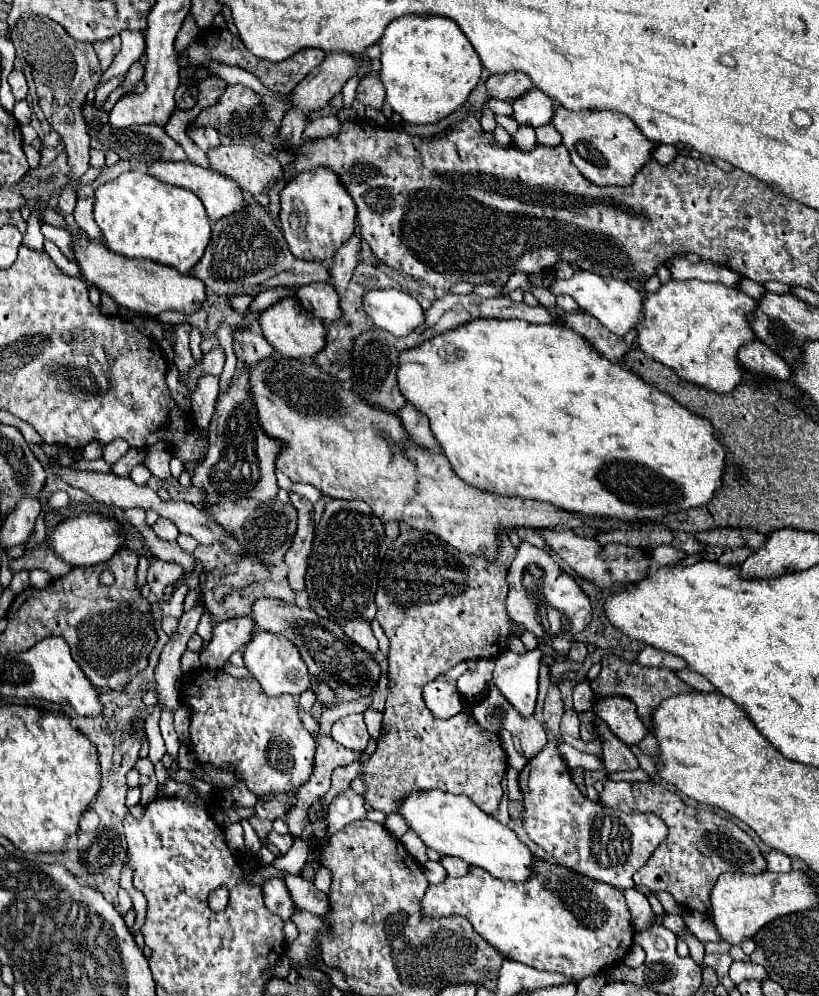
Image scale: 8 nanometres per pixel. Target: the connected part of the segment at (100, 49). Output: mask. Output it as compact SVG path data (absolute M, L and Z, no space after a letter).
M114 35L114 37L106 39L106 41L96 41L96 43L94 43L94 49L96 49L96 55L98 55L98 59L100 59L102 69L108 69L110 63L112 63L112 59L114 59L116 53L120 51L120 37Z

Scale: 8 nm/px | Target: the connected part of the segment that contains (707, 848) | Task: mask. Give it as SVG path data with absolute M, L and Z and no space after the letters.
M604 779L600 803L628 815L654 813L664 819L668 837L655 849L642 871L634 873L634 883L652 893L668 891L688 911L708 913L710 891L722 873L762 873L766 867L760 849L738 825L716 813L684 805L678 795L658 783L614 783Z

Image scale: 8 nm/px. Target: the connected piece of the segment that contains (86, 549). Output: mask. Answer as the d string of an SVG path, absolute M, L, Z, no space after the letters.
M84 513L80 517L68 517L64 519L54 531L48 533L48 547L66 561L70 567L88 567L88 565L98 565L102 561L108 561L116 551L122 549L122 539L120 539L120 527L116 521L104 519L98 513Z

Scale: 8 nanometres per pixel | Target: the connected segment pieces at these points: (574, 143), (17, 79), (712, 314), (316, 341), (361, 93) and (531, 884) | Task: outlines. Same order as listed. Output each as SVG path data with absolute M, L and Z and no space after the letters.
M556 105L554 117L550 121L562 135L562 145L568 149L576 169L596 185L630 185L638 169L650 161L656 143L648 141L634 121L616 111L568 111Z
M14 69L14 71L8 75L8 83L10 83L10 87L12 87L12 93L14 93L14 99L16 99L16 101L26 99L28 85L26 85L26 79L24 79L22 71L16 71L16 69Z
M698 279L668 281L642 301L642 321L634 327L638 347L654 361L674 369L678 377L716 393L730 393L742 377L736 359L738 347L754 341L746 323L746 313L754 309L754 299L722 283Z
M284 297L278 303L270 305L258 319L258 325L262 329L262 335L268 339L268 343L286 357L312 359L326 345L326 327L318 317L310 315L296 297Z
M374 73L374 75L360 81L358 91L356 91L356 99L360 103L364 103L366 107L374 107L374 109L382 107L382 103L384 103L384 85L382 85L378 73Z
M536 857L532 865L532 873L526 881L502 881L492 877L488 871L470 867L464 877L446 879L440 885L430 885L422 899L422 911L430 917L446 917L446 915L462 915L466 917L474 931L482 935L486 943L490 943L504 959L518 961L522 965L534 967L538 971L558 971L566 977L584 979L594 975L618 961L634 945L634 931L630 921L630 909L626 905L624 893L608 883L588 879L572 869L550 863L542 857Z

